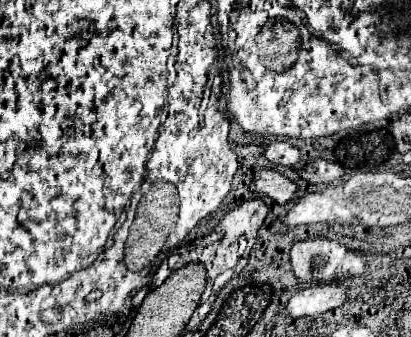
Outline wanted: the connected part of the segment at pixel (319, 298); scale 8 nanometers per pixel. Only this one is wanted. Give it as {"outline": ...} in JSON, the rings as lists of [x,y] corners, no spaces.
{"outline":[[[308,286],[298,290],[286,304],[284,314],[292,320],[296,318],[304,318],[304,316],[320,316],[326,310],[332,310],[336,306],[340,306],[340,300],[344,300],[346,288],[342,286]]]}

